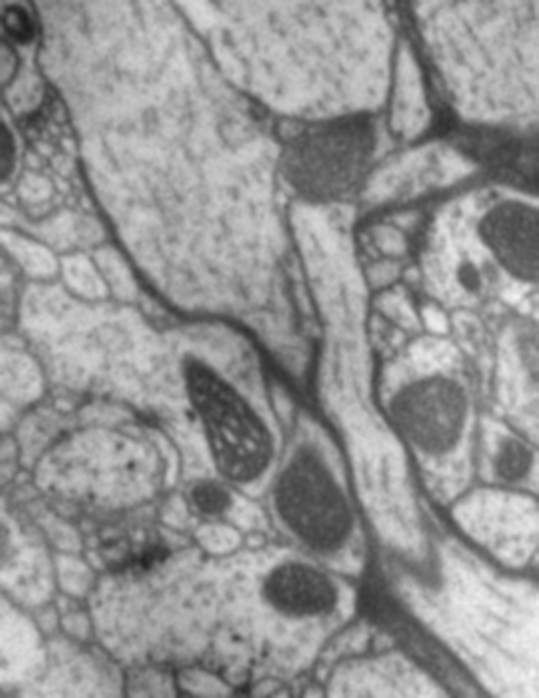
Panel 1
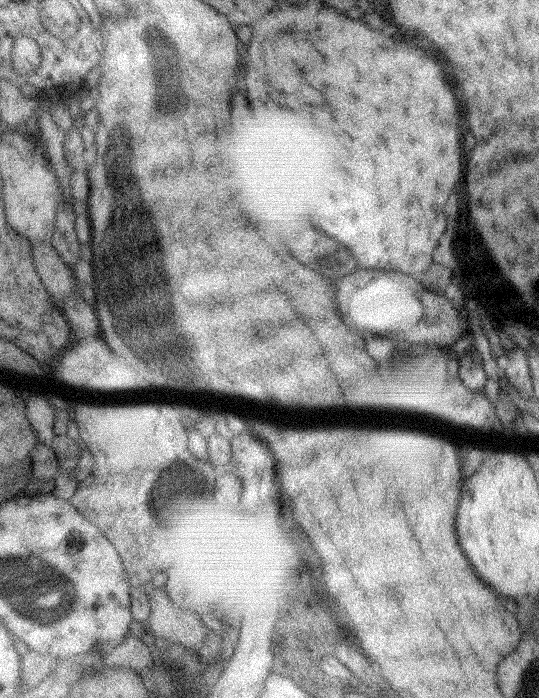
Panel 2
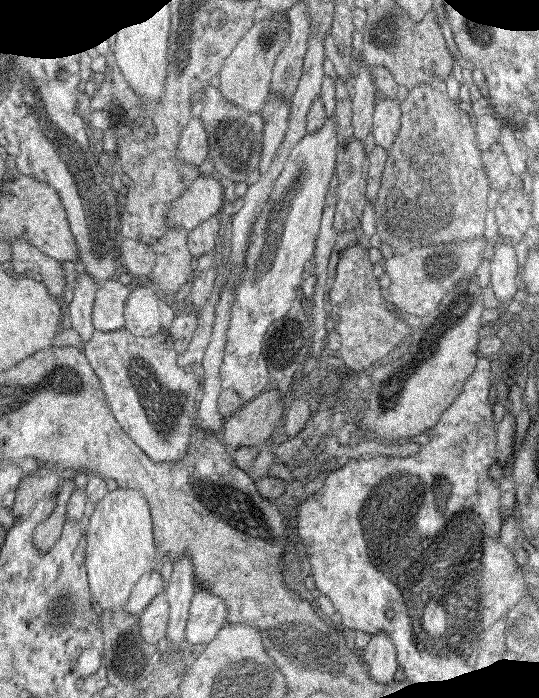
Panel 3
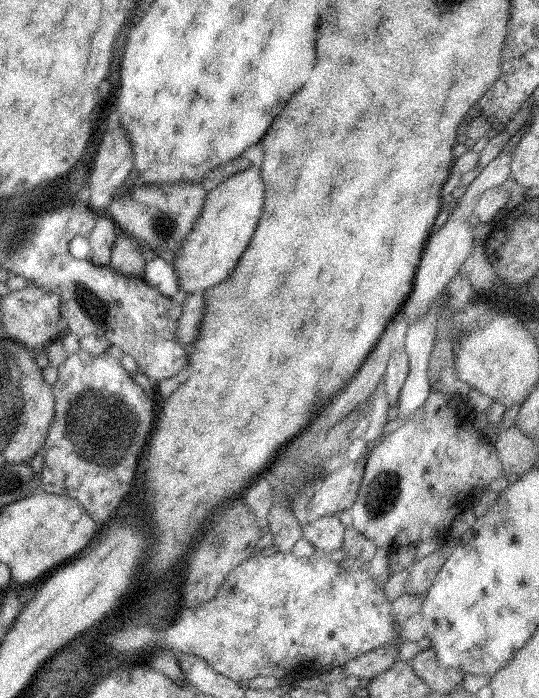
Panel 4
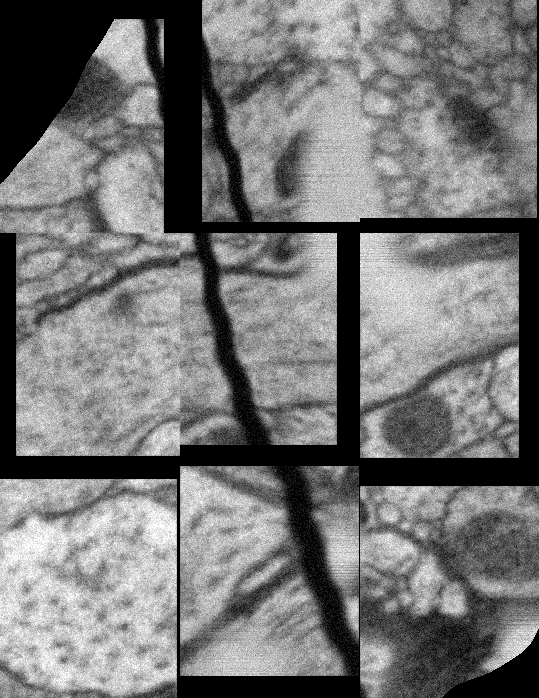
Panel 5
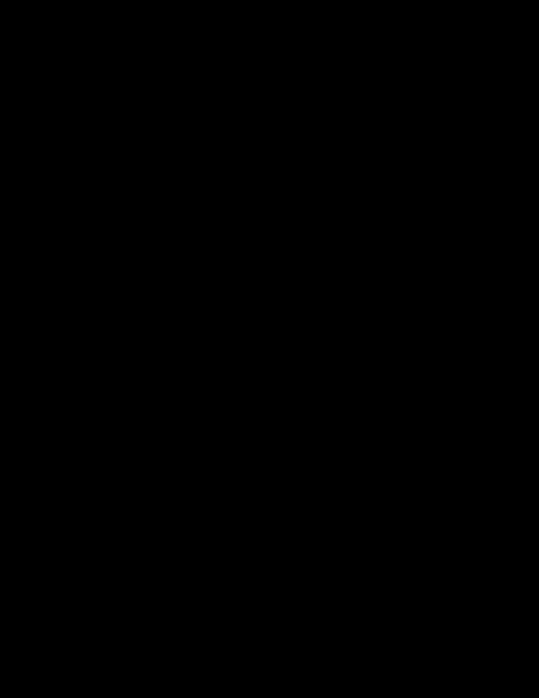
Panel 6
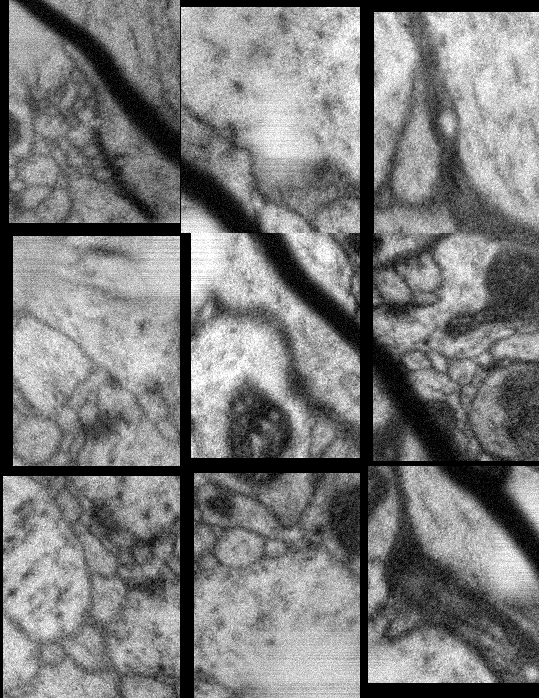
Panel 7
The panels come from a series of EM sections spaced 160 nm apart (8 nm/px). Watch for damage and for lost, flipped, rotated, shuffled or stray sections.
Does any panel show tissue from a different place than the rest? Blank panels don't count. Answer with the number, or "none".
3

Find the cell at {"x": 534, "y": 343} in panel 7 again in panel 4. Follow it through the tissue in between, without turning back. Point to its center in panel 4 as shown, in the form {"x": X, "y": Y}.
{"x": 33, "y": 315}

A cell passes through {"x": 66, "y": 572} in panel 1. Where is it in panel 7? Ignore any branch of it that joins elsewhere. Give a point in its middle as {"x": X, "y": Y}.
{"x": 107, "y": 593}

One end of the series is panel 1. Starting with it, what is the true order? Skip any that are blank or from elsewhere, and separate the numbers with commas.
1, 7, 4, 5, 2

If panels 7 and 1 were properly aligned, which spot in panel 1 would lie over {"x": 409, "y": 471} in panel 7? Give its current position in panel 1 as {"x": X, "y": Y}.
{"x": 376, "y": 517}

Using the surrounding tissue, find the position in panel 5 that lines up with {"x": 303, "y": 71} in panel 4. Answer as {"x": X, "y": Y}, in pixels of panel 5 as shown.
{"x": 38, "y": 510}

